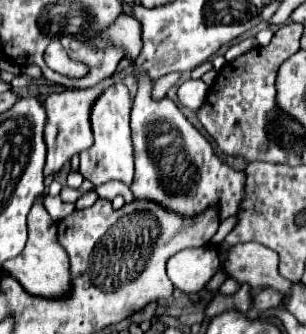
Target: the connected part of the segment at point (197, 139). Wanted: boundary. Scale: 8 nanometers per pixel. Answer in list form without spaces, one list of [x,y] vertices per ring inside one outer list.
[[[141,73],[139,91],[131,111],[131,141],[135,159],[135,179],[131,191],[135,199],[153,201],[165,207],[165,211],[181,217],[201,215],[209,207],[217,207],[219,221],[235,215],[237,203],[241,203],[245,173],[221,163],[209,141],[185,119],[171,99],[165,97],[161,101],[153,101],[149,97],[151,87],[153,81]]]

